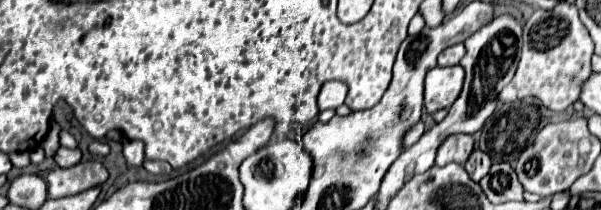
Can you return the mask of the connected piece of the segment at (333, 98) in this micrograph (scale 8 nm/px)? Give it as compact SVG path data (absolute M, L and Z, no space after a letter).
M328 81L323 84L322 90L320 90L320 96L318 96L318 106L320 111L328 109L336 109L344 104L344 98L346 98L348 92L348 86L344 82Z

